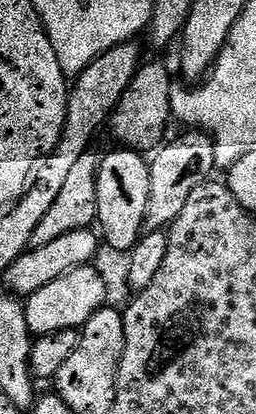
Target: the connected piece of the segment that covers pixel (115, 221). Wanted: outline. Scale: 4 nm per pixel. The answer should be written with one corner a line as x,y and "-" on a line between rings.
116,149
100,160
97,169
97,223
103,243
113,251
128,253
143,234
147,201
151,197
149,163
144,154

